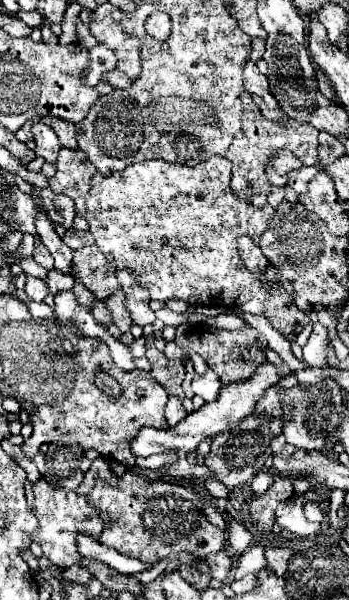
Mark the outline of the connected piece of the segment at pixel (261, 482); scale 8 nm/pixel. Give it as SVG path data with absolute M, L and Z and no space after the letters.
M260 471L260 473L254 477L254 481L252 481L252 491L254 491L256 495L264 495L264 493L270 489L272 483L274 483L274 477L272 477L270 473Z

